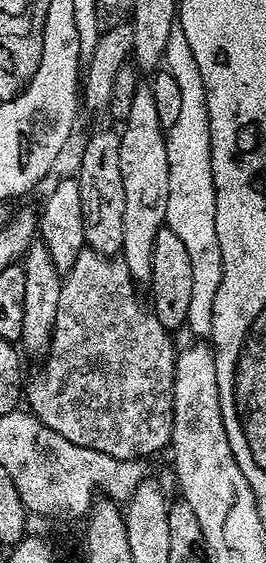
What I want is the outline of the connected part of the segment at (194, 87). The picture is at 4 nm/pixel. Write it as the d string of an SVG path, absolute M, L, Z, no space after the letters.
M176 25L169 33L169 45L165 45L163 63L181 89L181 113L173 129L165 132L167 156L169 157L169 205L165 224L185 245L193 269L193 294L189 300L187 327L195 337L211 334L213 321L213 297L223 276L221 245L217 245L217 201L213 185L213 161L211 160L211 138L209 137L209 109L207 94L201 81L201 69L193 58L193 49L185 41L185 33Z

